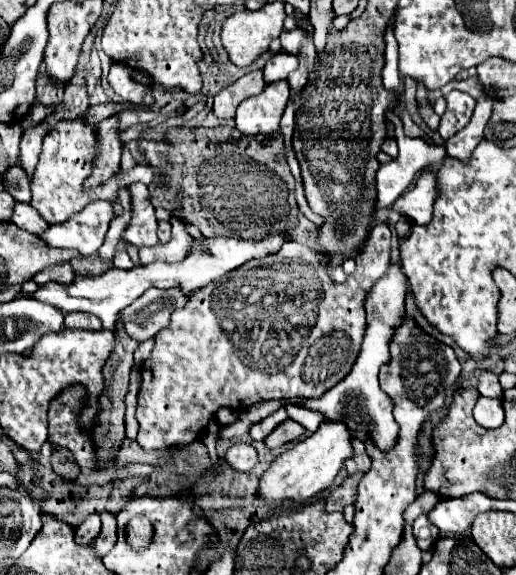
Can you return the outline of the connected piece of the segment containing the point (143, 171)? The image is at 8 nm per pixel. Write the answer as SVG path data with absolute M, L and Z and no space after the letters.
M62 121L58 125L58 129L50 131L44 137L40 161L36 165L36 173L34 173L32 183L30 183L30 187L32 187L32 201L30 201L30 205L36 211L40 211L40 215L50 225L68 221L72 215L80 213L94 199L110 201L114 205L114 213L120 215L122 207L114 203L116 191L120 187L136 183L136 181L142 181L146 185L152 183L154 169L148 167L148 165L138 165L130 173L118 173L116 179L108 181L104 187L96 187L96 191L82 191L82 181L88 177L88 171L92 167L92 147L94 147L94 143L96 143L96 131L94 131L94 127L90 129L90 125L80 123L80 121Z

